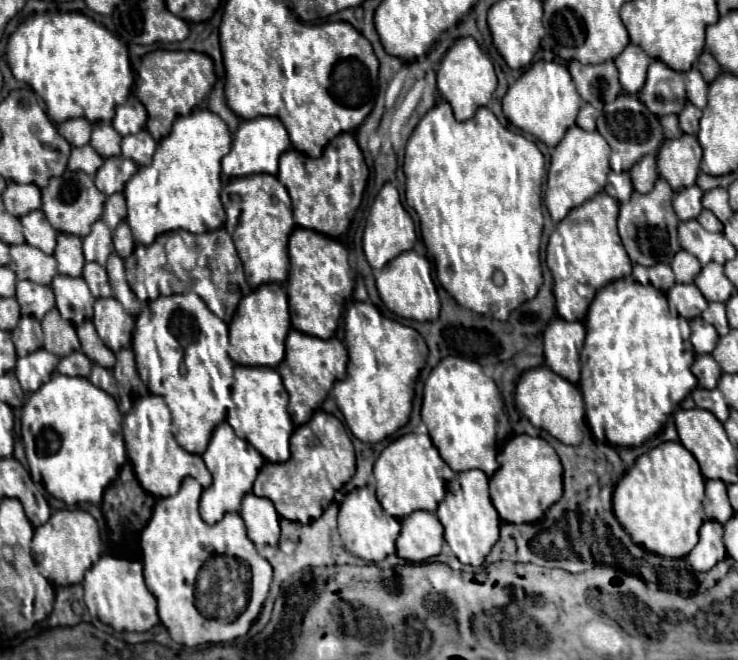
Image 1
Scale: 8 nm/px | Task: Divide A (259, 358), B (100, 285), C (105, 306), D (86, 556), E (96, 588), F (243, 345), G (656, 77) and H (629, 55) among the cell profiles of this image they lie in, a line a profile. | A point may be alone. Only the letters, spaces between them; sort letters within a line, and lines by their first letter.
A F
B
C
D
E
G
H

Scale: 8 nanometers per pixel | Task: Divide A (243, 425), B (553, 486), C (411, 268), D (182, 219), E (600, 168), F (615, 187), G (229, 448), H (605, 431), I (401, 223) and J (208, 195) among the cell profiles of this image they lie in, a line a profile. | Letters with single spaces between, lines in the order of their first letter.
A
B
C
D J
E
F
G
H
I

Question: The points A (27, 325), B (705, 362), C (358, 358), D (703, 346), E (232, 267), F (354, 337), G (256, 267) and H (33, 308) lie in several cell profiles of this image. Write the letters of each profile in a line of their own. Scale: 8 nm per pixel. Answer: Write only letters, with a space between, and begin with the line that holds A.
A
B
C F
D
E
G
H

